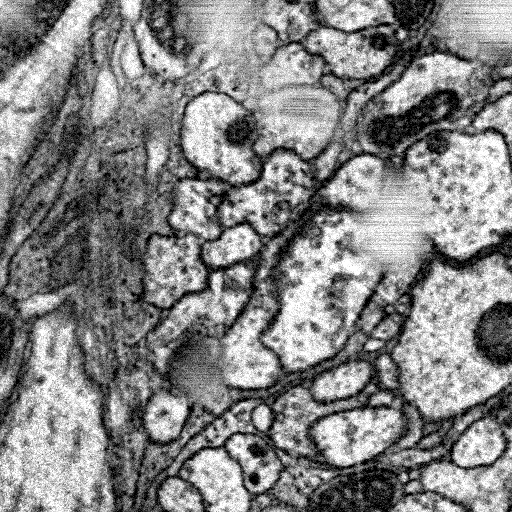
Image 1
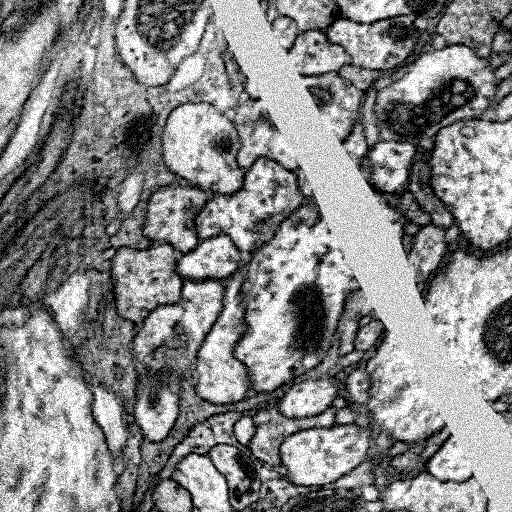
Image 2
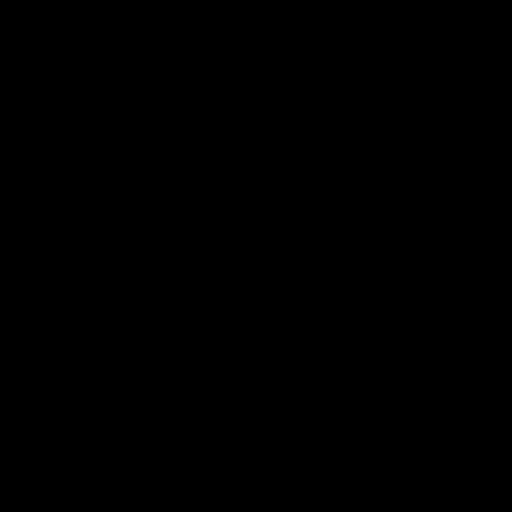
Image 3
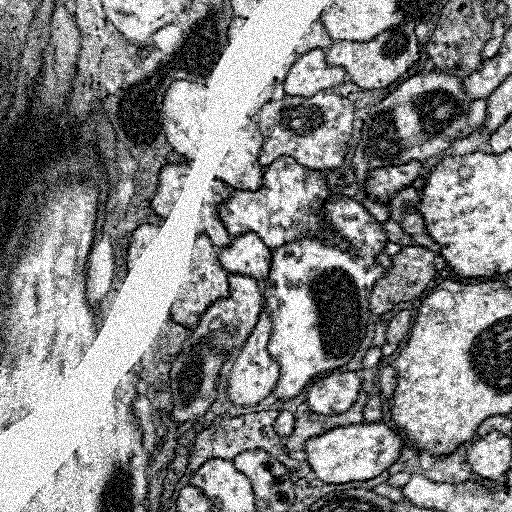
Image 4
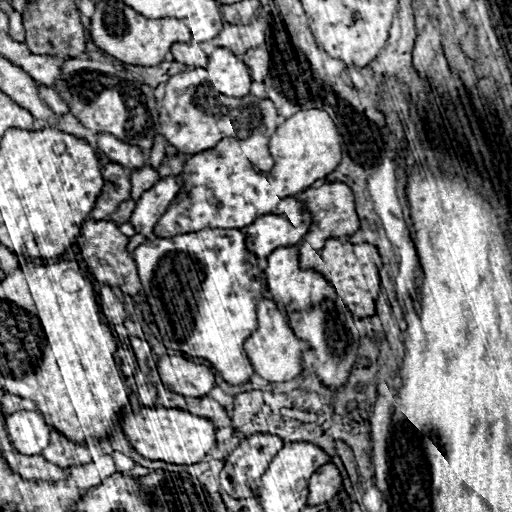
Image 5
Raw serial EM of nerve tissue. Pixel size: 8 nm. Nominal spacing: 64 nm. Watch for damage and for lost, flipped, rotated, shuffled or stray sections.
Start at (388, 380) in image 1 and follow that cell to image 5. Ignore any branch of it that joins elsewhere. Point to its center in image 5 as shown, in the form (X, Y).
(125, 360)

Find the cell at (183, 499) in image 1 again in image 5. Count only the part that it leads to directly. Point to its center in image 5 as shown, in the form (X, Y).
(325, 484)

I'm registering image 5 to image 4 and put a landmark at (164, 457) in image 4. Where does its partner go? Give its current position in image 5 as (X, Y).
(357, 433)

